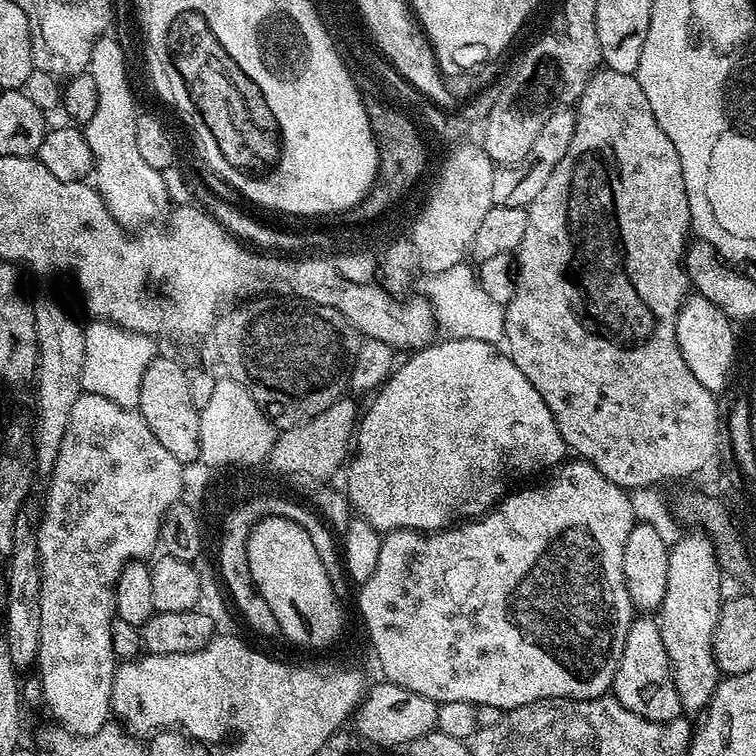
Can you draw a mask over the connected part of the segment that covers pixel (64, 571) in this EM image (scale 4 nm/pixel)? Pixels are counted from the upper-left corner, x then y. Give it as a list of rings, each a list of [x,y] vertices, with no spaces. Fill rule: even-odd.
[[[81,391],[78,399],[74,402],[74,406],[70,410],[70,422],[66,426],[66,438],[62,438],[62,450],[58,450],[58,462],[54,462],[54,470],[47,477],[48,489],[44,492],[44,512],[39,513],[38,523],[36,525],[36,537],[38,538],[38,554],[40,555],[40,573],[42,574],[42,642],[38,646],[38,658],[35,662],[35,667],[40,668],[38,679],[40,682],[40,695],[42,697],[43,707],[48,707],[48,712],[53,716],[55,723],[59,727],[65,728],[66,731],[72,732],[76,736],[93,736],[98,734],[98,730],[102,730],[102,726],[109,723],[110,717],[113,715],[112,711],[112,687],[114,686],[114,674],[116,673],[116,665],[118,657],[116,657],[116,644],[112,641],[112,624],[116,620],[116,583],[122,574],[122,570],[128,564],[135,564],[137,562],[144,562],[149,559],[157,551],[160,544],[160,527],[166,515],[175,504],[181,503],[181,496],[183,494],[182,474],[185,465],[178,462],[178,458],[174,458],[174,454],[170,454],[170,450],[166,450],[166,446],[162,446],[162,442],[158,442],[158,438],[154,438],[154,430],[150,430],[150,426],[146,426],[146,422],[140,417],[139,411],[136,408],[123,408],[118,406],[118,402],[110,402],[110,398],[102,398],[102,394],[90,394],[86,391]]]

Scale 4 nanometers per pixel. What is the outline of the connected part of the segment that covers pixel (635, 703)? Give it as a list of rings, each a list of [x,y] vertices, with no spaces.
[[[637,615],[628,628],[610,692],[618,702],[622,702],[622,706],[626,706],[626,710],[650,722],[670,722],[675,716],[681,715],[670,658],[666,654],[666,645],[662,642],[659,623],[651,615]]]

